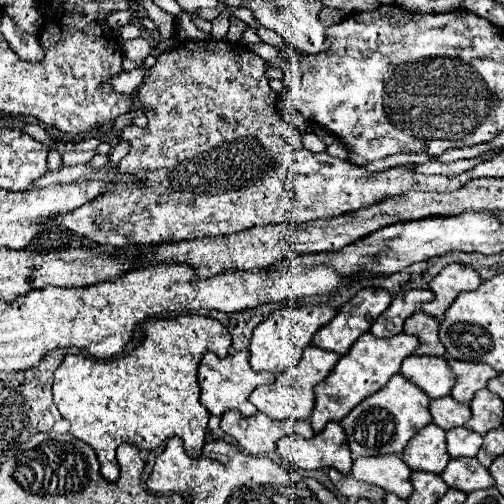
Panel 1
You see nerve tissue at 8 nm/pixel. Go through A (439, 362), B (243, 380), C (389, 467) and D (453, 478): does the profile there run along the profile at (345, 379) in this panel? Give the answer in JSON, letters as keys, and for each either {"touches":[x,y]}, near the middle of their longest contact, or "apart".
{"A":{"touches":[403,359]},"B":"apart","C":"apart","D":"apart"}

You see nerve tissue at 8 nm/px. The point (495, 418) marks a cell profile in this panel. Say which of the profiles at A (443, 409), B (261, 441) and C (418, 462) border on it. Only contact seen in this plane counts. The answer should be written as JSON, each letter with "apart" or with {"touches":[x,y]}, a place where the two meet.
{"A":{"touches":[471,414]},"B":"apart","C":"apart"}

